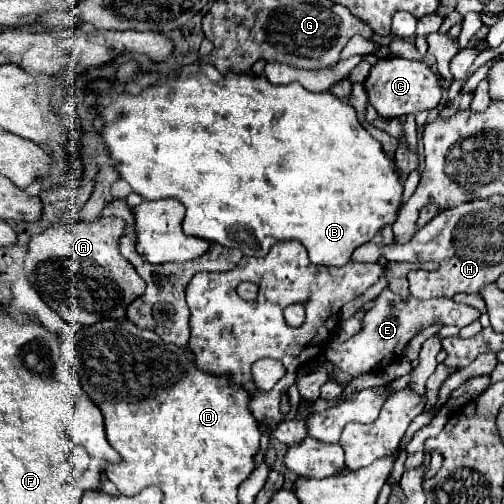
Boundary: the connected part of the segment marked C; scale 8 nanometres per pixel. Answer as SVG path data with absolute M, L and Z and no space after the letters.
M406 58L378 60L378 64L372 66L364 88L368 92L368 102L382 118L402 118L408 114L418 114L422 110L432 110L440 104L442 98L442 86L430 66Z

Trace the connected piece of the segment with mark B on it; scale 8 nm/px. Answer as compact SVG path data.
M126 62L126 64L122 64L120 68L118 68L118 82L96 82L96 84L92 84L94 88L96 88L96 92L100 94L100 96L110 96L112 98L112 102L110 102L110 106L100 106L98 108L98 114L106 120L106 126L104 126L104 132L102 132L102 138L104 138L104 142L106 142L106 146L108 146L108 152L110 152L110 156L114 158L114 160L118 160L120 162L120 166L116 168L118 170L118 174L120 174L120 178L124 178L130 186L132 186L132 190L136 192L136 194L140 194L144 200L160 200L160 198L176 198L176 200L180 200L182 204L184 204L184 208L186 208L186 218L184 218L184 234L188 234L188 236L198 236L198 238L204 238L204 240L210 240L210 242L218 242L218 244L222 244L222 246L228 246L228 248L238 248L238 250L242 250L244 252L244 256L266 256L268 254L268 250L272 248L272 244L276 244L276 242L280 242L280 240L298 240L306 250L308 250L308 256L310 256L310 260L312 260L312 264L316 264L316 266L344 266L348 260L350 260L350 256L352 256L352 252L358 248L358 246L362 246L364 242L368 242L368 240L372 240L374 238L374 234L376 232L380 232L384 226L388 226L388 224L392 224L396 218L398 218L398 210L400 210L400 206L402 206L402 184L400 184L400 172L398 172L398 168L396 168L396 164L394 164L394 160L392 158L388 158L384 152L382 152L382 144L378 142L378 140L374 140L364 128L362 128L362 124L358 122L358 118L356 118L356 110L348 104L348 102L344 102L344 100L340 100L340 98L336 98L332 92L310 92L310 90L306 90L302 84L298 84L298 82L290 82L290 84L280 84L280 86L274 86L274 84L270 84L264 76L250 76L250 74L228 74L228 76L222 76L214 66L208 66L208 64L190 64L190 66L186 66L184 70L182 70L182 76L180 78L170 78L170 82L166 82L166 84L160 84L160 86L156 86L156 88L146 88L142 94L116 94L116 90L112 90L112 88L116 88L118 84L122 84L122 82L126 82L126 80L130 80L130 78L134 78L138 74L138 64L136 62Z

